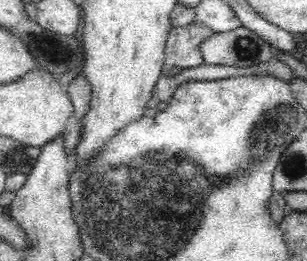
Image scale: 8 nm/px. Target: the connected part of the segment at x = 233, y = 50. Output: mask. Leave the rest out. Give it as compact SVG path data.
M244 26L225 33L213 33L200 46L202 62L208 65L228 65L237 67L258 66L274 56L267 41Z

